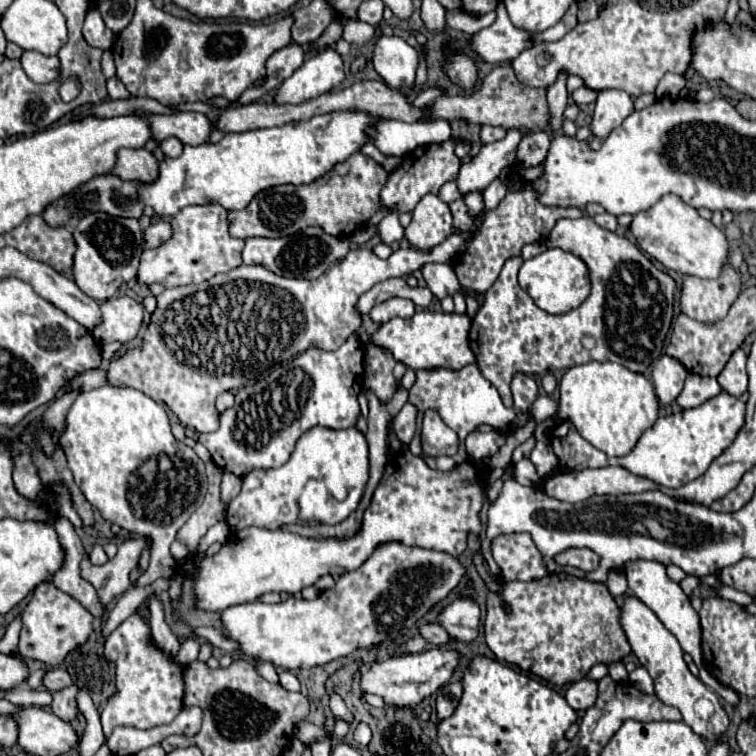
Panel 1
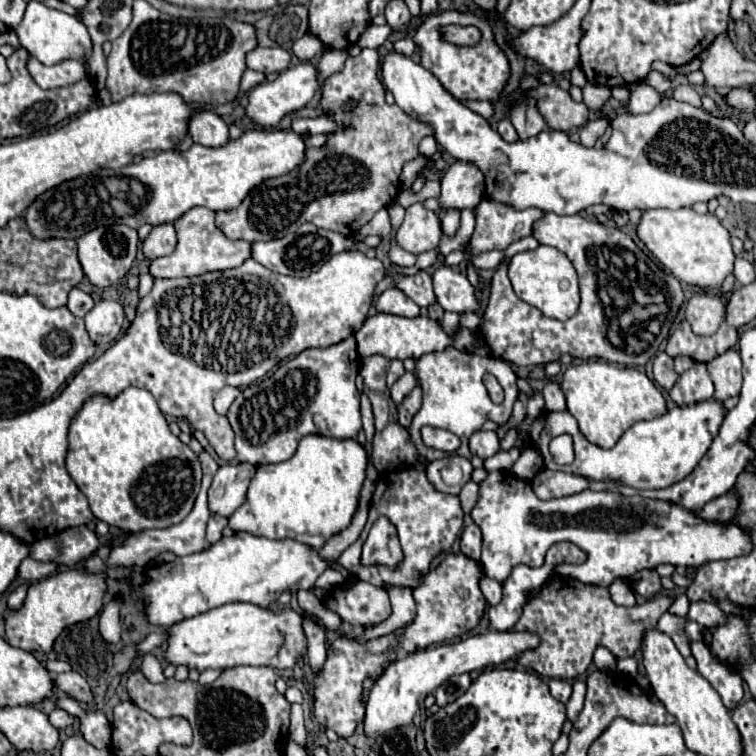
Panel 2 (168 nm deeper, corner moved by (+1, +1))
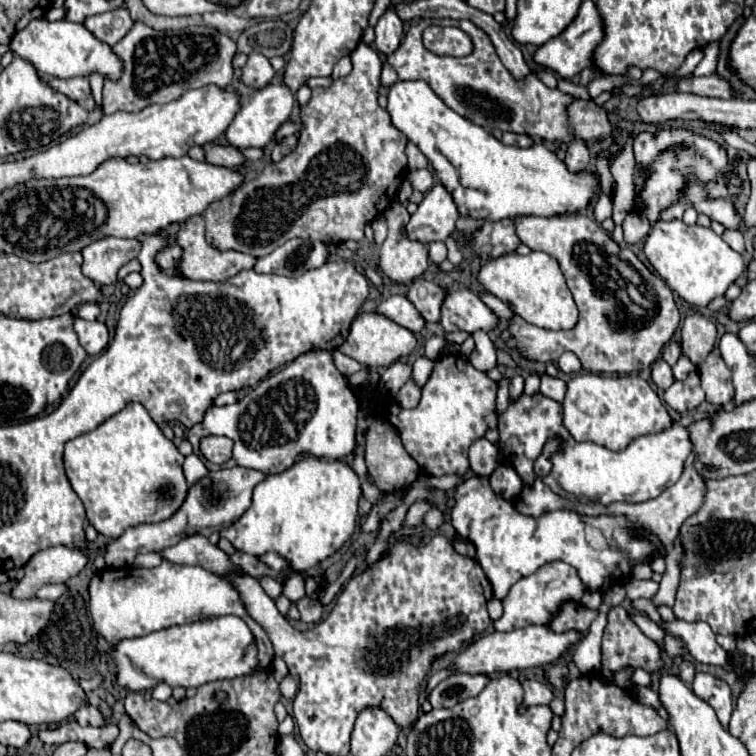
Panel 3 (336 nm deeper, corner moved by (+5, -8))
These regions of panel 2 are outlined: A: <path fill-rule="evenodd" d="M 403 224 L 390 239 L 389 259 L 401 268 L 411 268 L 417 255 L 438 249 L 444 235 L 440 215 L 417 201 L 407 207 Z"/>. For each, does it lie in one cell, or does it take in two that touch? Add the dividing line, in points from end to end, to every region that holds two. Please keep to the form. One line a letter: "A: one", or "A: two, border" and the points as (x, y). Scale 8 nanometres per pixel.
A: two, border (393, 237), (400, 247), (409, 251), (415, 257)

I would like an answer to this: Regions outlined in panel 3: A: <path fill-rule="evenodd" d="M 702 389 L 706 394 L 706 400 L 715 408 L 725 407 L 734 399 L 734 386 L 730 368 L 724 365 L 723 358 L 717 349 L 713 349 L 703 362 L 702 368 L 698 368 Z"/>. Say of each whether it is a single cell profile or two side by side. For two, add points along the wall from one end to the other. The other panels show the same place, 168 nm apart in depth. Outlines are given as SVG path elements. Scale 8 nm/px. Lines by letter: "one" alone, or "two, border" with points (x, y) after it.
A: one

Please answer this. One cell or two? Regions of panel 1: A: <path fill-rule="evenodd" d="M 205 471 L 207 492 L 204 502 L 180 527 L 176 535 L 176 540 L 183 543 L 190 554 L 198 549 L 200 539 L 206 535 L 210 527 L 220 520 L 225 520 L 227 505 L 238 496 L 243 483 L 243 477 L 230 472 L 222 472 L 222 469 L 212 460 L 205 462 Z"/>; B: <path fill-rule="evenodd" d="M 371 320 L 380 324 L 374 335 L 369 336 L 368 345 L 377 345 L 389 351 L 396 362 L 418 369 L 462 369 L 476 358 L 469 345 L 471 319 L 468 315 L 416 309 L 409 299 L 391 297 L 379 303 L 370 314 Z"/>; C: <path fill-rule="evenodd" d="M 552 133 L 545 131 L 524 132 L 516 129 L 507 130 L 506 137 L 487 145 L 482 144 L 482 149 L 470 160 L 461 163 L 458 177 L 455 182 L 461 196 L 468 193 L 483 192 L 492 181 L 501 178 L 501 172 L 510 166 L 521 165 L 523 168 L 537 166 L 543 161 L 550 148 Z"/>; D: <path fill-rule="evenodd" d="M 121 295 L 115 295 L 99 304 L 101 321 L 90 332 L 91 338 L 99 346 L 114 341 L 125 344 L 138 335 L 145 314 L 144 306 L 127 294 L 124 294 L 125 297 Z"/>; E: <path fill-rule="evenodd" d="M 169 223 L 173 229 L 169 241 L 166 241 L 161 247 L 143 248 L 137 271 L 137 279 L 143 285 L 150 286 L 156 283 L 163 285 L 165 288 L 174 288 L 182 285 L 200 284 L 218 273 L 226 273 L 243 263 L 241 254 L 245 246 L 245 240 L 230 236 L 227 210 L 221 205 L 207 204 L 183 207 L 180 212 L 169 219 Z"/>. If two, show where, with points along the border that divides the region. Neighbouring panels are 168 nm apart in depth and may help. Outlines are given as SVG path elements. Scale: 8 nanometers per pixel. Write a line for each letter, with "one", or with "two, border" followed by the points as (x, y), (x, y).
A: two, border (223, 472), (219, 485), (219, 497), (226, 506)
B: two, border (416, 309), (410, 316), (395, 316), (380, 324)
C: two, border (525, 132), (515, 148), (516, 164)
D: one
E: one

